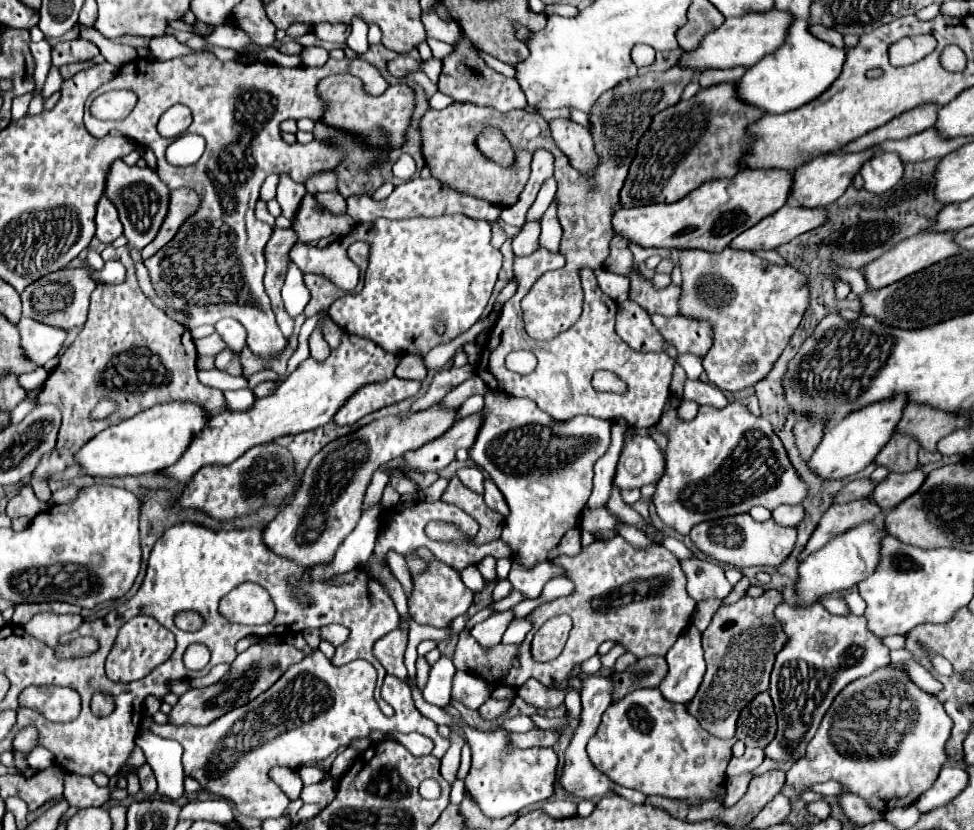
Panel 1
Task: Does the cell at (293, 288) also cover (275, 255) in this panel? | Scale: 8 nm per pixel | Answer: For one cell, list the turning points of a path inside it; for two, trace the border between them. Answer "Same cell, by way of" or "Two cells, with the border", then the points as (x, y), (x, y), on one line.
Two cells, with the border (291, 262), (289, 264), (289, 269), (286, 273), (284, 286), (281, 290), (281, 296), (286, 311), (293, 317)

